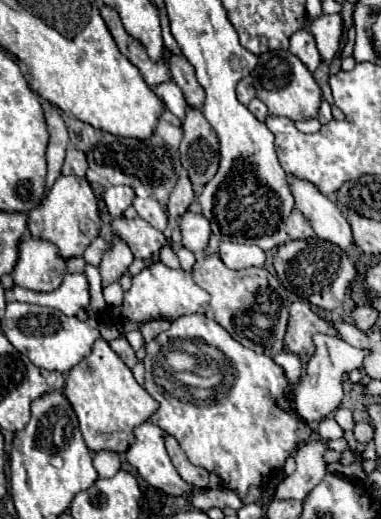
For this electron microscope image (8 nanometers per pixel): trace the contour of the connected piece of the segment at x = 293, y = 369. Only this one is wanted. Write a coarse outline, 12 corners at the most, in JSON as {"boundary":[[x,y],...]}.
{"boundary":[[283,350],[277,354],[277,366],[289,382],[289,396],[301,382],[301,362],[295,354]]}

